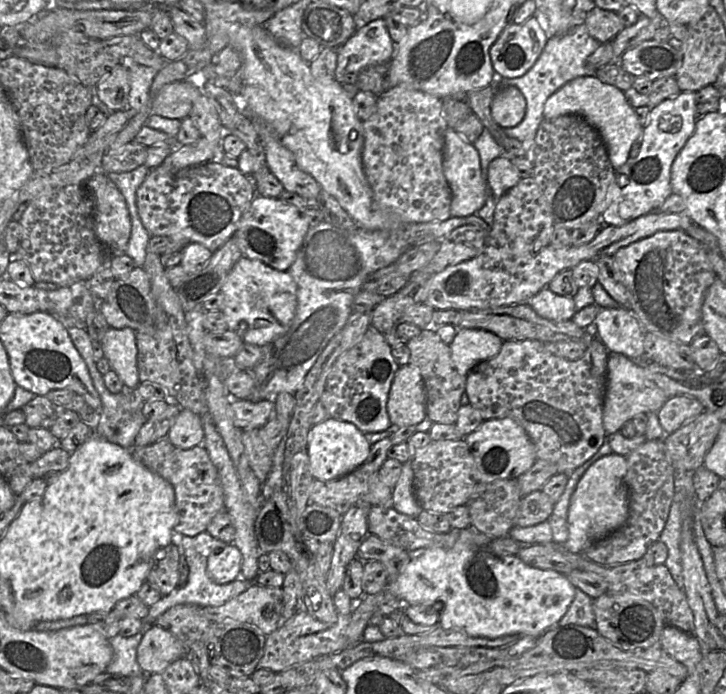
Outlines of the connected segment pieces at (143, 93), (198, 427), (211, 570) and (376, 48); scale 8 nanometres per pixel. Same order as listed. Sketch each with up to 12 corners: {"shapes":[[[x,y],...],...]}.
{"shapes":[[[128,57],[128,105],[146,112],[150,88],[158,72]],[[181,409],[166,438],[182,449],[201,445],[200,417]],[[234,543],[212,551],[207,574],[217,584],[241,576],[242,554]],[[384,18],[358,25],[338,49],[334,79],[353,96],[359,73],[391,61]]]}

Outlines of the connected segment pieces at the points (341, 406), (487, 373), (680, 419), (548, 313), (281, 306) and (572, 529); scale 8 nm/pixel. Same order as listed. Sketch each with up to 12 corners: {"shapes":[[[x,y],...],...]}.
{"shapes":[[[370,326],[335,360],[320,397],[328,418],[392,428],[399,367]],[[508,340],[467,375],[484,421],[512,418],[570,474],[603,445],[610,352]],[[668,398],[657,415],[671,434],[703,411],[696,398]],[[548,286],[525,304],[541,317],[572,320],[573,298],[558,295]],[[242,256],[222,289],[228,330],[262,347],[288,330],[297,284]],[[626,457],[584,473],[562,545],[583,554],[629,515]]]}

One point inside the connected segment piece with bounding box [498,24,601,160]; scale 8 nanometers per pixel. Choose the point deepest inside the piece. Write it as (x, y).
(564, 57)

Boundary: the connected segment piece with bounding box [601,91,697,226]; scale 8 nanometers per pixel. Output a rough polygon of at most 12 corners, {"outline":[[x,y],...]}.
{"outline":[[696,92],[651,107],[638,155],[609,186],[602,223],[626,224],[672,194],[695,130]]}

